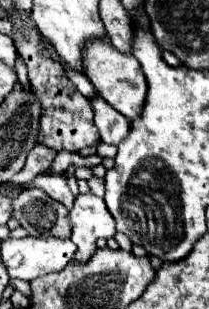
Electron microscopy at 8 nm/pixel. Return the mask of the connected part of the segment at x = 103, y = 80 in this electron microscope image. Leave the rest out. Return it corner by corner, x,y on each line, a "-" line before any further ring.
92,39
86,41
82,47
82,69
98,95
106,99
116,111
120,111
124,117
134,121
138,113
142,113
142,105
146,99
146,79
138,65
138,61
130,53
122,53
110,45
110,41
104,39

